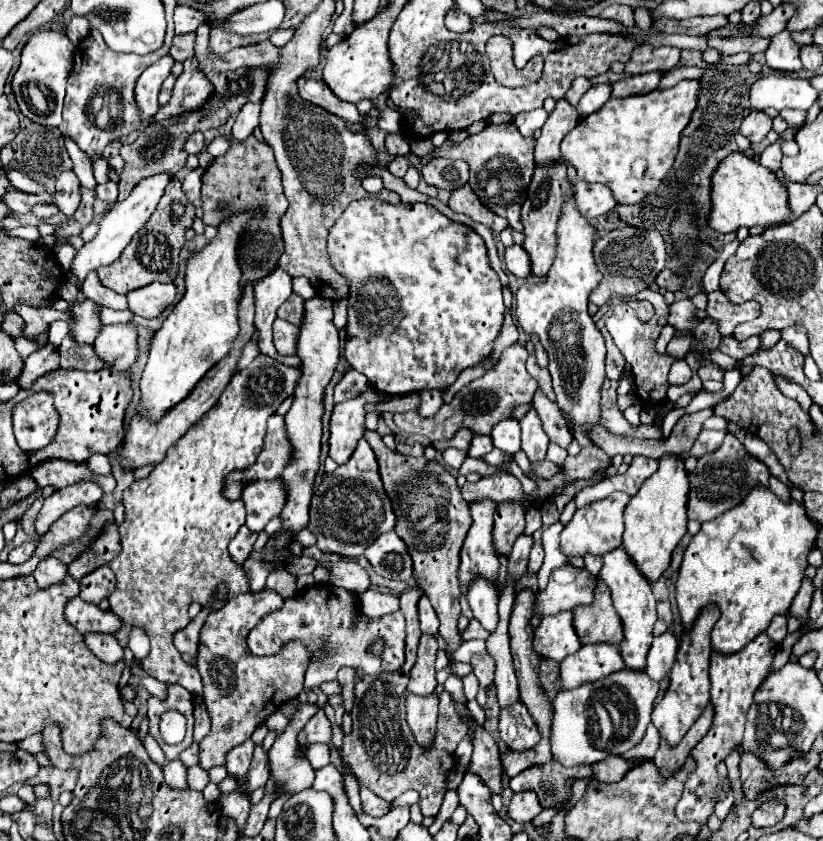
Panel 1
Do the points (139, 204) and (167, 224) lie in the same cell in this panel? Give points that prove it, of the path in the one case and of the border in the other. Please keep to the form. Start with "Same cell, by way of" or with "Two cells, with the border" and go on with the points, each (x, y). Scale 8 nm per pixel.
Two cells, with the border (119, 257), (126, 249), (126, 246), (130, 244), (132, 238), (146, 225), (154, 210), (156, 210), (158, 202), (162, 199), (168, 184), (177, 176)

